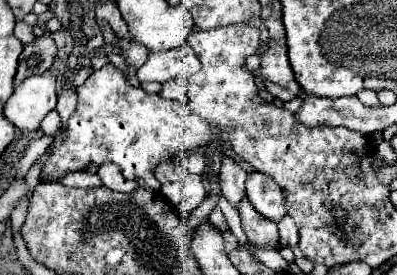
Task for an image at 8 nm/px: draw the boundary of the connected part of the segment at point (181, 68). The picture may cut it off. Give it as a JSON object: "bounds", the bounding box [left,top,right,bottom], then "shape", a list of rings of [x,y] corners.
{"bounds":[137,42,199,82],"shape":[[[185,42],[179,48],[165,52],[151,52],[147,62],[137,70],[141,82],[167,82],[179,76],[191,76],[199,70],[199,60]]]}

